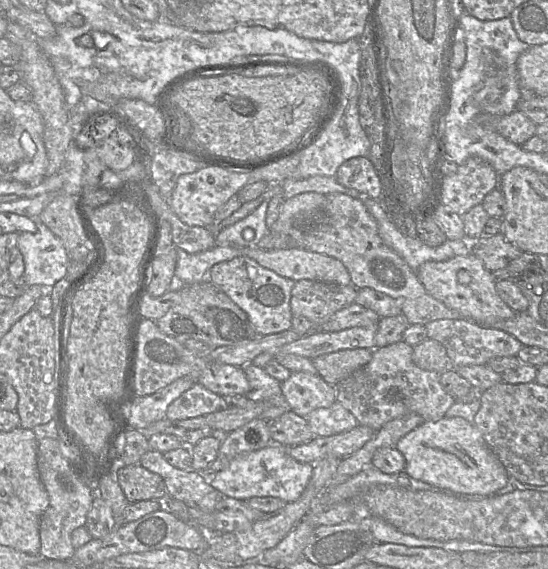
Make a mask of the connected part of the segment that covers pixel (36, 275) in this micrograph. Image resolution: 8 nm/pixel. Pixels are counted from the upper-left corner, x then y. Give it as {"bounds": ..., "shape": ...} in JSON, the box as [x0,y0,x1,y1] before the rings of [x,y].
{"bounds":[17,215,70,288],"shape":[[[40,215],[30,217],[30,219],[37,226],[37,231],[18,234],[17,247],[23,256],[25,265],[22,282],[25,286],[42,285],[51,288],[65,276],[70,260],[62,241],[41,222]]]}

